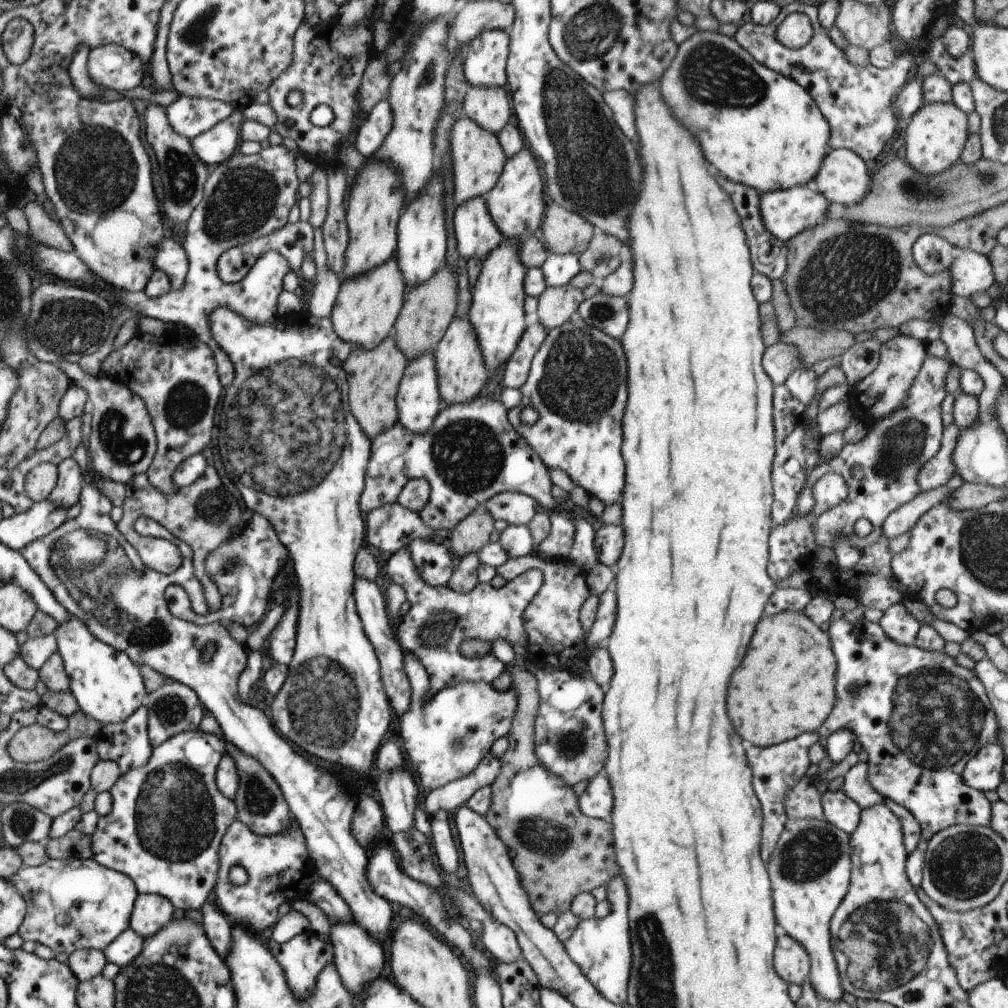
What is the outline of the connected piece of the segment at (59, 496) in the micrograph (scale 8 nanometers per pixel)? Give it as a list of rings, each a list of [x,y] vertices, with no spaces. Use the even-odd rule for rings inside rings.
[[[67,458],[59,464],[59,478],[55,490],[49,494],[49,500],[53,504],[61,504],[63,508],[71,508],[79,502],[81,490],[85,482],[91,478],[91,474],[85,470],[81,472],[79,464],[73,458]]]

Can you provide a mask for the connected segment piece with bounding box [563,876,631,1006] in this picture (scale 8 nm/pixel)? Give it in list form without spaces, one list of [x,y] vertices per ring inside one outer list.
[[[621,876],[609,880],[607,898],[611,902],[611,912],[603,920],[591,918],[577,924],[573,934],[563,942],[565,954],[581,968],[581,972],[589,978],[595,990],[599,990],[611,1004],[625,1006],[627,1000],[627,982],[629,982],[629,964],[631,964],[631,950],[629,950],[629,932],[627,932],[627,892],[623,886]]]

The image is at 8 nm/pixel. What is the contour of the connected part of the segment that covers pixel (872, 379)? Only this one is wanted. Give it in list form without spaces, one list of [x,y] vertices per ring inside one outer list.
[[[901,332],[893,338],[889,338],[887,342],[883,342],[879,346],[877,368],[853,386],[855,392],[857,392],[857,398],[861,398],[861,400],[871,400],[873,398],[871,408],[867,408],[865,412],[869,412],[875,418],[885,418],[895,408],[899,408],[899,404],[907,398],[907,390],[909,390],[915,374],[919,372],[919,368],[925,360],[925,354],[927,354],[927,350],[925,350],[925,344],[921,340],[915,340],[915,338],[905,336]]]

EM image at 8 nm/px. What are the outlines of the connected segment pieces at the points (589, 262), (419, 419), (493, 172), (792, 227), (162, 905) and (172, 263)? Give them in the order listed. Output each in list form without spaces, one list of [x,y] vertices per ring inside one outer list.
[[[593,234],[587,250],[579,256],[579,266],[583,272],[589,272],[597,284],[605,280],[619,268],[621,240],[609,234]]]
[[[423,354],[417,360],[411,360],[403,372],[403,378],[399,382],[399,390],[395,396],[397,402],[397,424],[405,428],[405,432],[423,436],[431,430],[431,424],[435,416],[439,414],[439,388],[437,388],[437,372],[435,372],[435,356]]]
[[[461,118],[453,124],[449,132],[449,156],[453,166],[453,204],[455,208],[463,206],[467,200],[483,198],[491,192],[501,176],[501,170],[507,162],[497,136],[477,126],[471,118]]]
[[[811,184],[795,186],[789,190],[777,190],[777,192],[765,192],[759,194],[759,216],[765,232],[769,232],[773,238],[777,238],[783,246],[787,240],[797,236],[803,230],[811,230],[813,226],[819,226],[827,220],[827,206],[829,202],[825,196],[821,196]]]
[[[137,894],[131,910],[129,928],[143,940],[157,934],[171,920],[173,904],[157,894]]]
[[[161,238],[153,252],[153,268],[165,272],[171,280],[173,290],[179,290],[183,286],[187,270],[189,270],[185,248],[179,246],[177,242],[173,242],[171,238]]]

